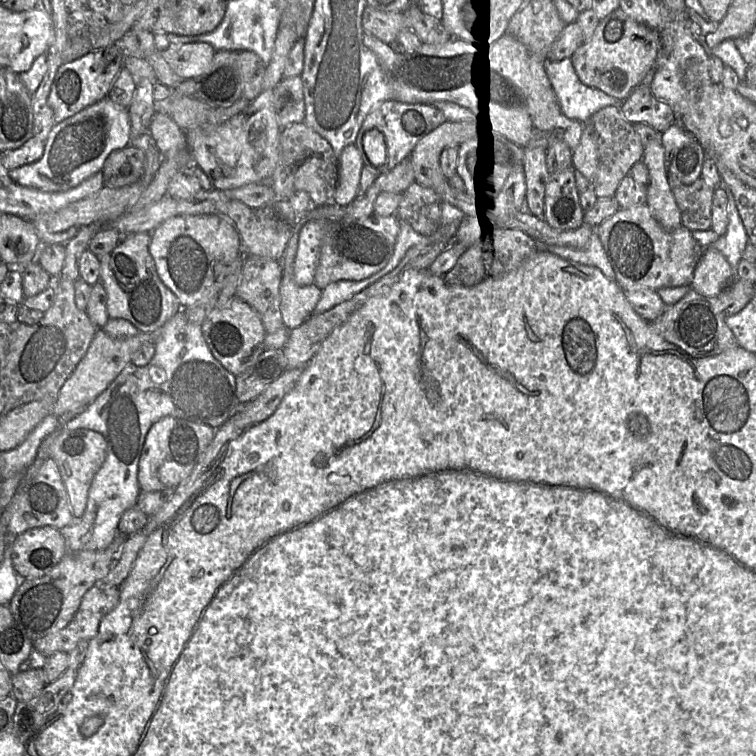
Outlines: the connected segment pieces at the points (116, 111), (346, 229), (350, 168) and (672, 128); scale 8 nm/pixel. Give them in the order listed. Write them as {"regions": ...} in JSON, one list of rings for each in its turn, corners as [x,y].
{"regions":[[[[106,97],[56,123],[48,135],[42,157],[34,163],[8,171],[8,174],[14,182],[22,186],[45,192],[68,191],[102,171],[109,154],[128,146],[130,141],[131,124],[128,109]]],[[[375,214],[363,219],[343,217],[323,225],[324,239],[314,280],[321,290],[336,281],[360,281],[382,270],[393,255],[400,228],[395,215],[379,217]]],[[[348,145],[338,160],[339,178],[335,192],[335,204],[347,207],[359,195],[363,154],[355,145]]],[[[677,121],[661,132],[660,136],[665,150],[666,175],[667,171],[670,171],[682,184],[693,184],[701,177],[702,166],[705,160],[705,152],[699,141]]]]}

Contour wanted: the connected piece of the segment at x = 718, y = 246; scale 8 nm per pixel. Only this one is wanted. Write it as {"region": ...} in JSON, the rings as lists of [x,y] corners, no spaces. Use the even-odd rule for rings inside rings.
{"region":[[[722,183],[728,197],[728,225],[725,234],[710,246],[721,252],[731,267],[736,270],[743,259],[744,250],[749,242],[745,227],[740,218],[732,192]]]}

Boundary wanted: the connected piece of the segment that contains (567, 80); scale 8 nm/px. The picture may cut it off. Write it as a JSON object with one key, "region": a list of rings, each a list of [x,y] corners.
{"region":[[[570,58],[546,60],[546,74],[560,105],[561,112],[571,120],[589,123],[598,110],[620,106],[620,101],[604,92],[584,85],[578,78]]]}

